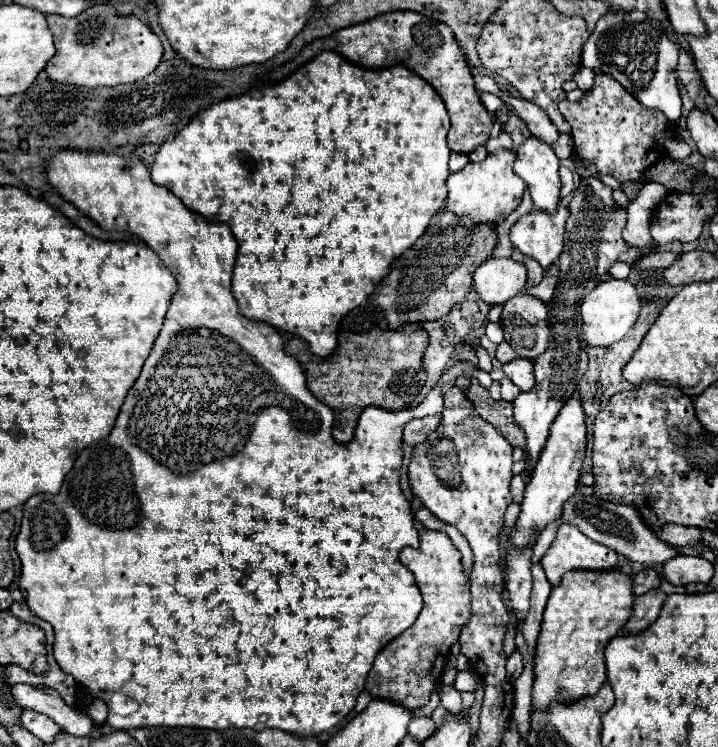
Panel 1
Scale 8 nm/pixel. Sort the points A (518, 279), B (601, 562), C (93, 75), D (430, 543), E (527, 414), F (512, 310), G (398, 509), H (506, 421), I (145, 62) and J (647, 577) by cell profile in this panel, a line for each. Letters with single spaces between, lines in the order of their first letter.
A
B
C I
D
E
F
G
H
J

